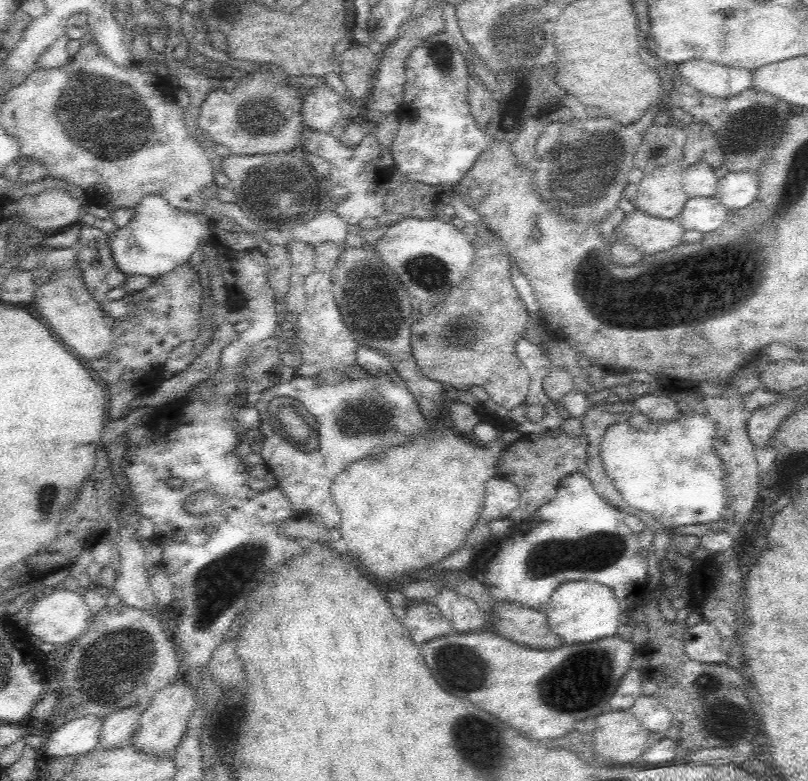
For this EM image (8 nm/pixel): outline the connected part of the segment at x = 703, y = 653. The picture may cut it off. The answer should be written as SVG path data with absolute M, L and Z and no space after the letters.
M708 621L692 626L686 630L684 653L692 660L701 663L724 662L727 645L719 630Z

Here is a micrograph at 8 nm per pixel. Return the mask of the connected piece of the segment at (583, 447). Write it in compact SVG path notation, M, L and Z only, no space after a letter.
M561 428L552 429L536 437L518 439L510 447L502 450L497 460L497 476L514 483L519 488L519 505L508 516L510 520L532 520L536 510L554 500L562 480L573 473L583 473L587 463L588 439L581 434L570 437Z

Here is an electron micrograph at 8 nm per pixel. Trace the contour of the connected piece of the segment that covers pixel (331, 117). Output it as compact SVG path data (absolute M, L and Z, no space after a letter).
M327 84L305 90L301 108L305 129L329 132L332 126L337 126L344 117L340 104L345 98Z

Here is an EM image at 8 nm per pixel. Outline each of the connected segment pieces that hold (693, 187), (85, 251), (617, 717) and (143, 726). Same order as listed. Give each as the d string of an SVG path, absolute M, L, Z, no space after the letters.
M706 162L689 165L681 174L681 183L689 198L716 195L718 181L714 169Z
M81 224L79 238L72 247L76 251L77 265L86 288L99 303L106 299L112 288L123 286L127 275L120 272L114 260L108 233Z
M606 710L596 718L594 730L594 746L598 752L598 758L612 762L612 764L628 764L639 762L638 756L643 755L651 745L649 730L642 725L642 721L633 715L630 710Z
M183 676L175 679L172 684L161 688L152 699L152 702L143 710L134 732L133 746L146 754L154 756L171 756L176 746L184 736L189 718L195 709L196 690Z

